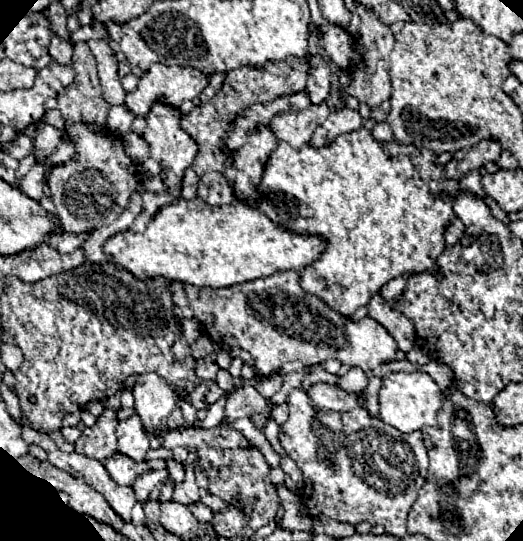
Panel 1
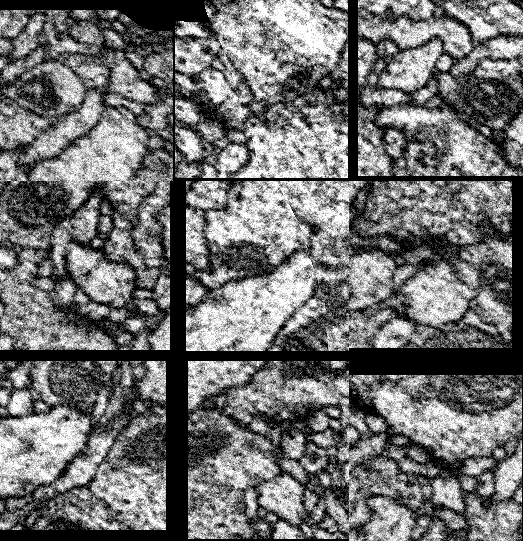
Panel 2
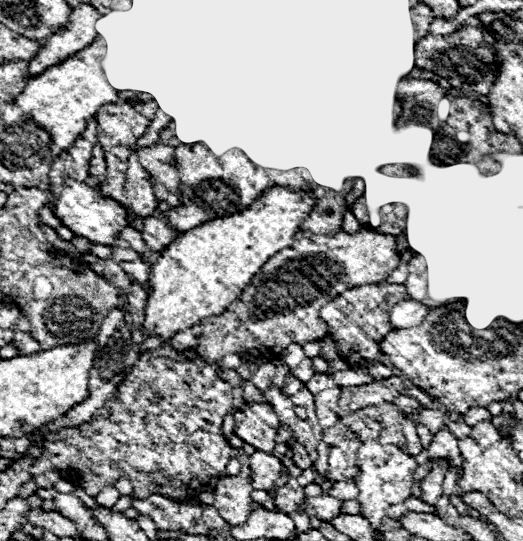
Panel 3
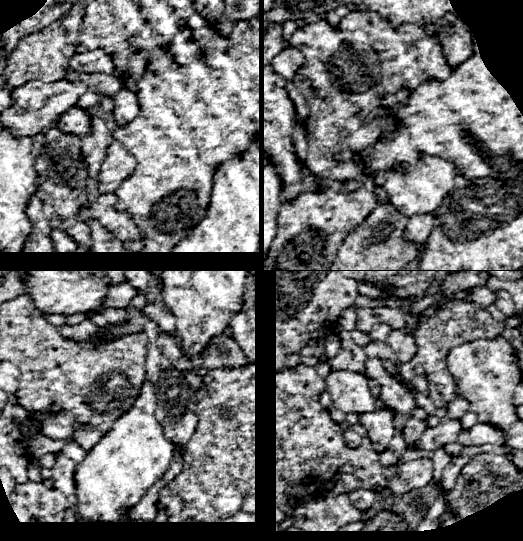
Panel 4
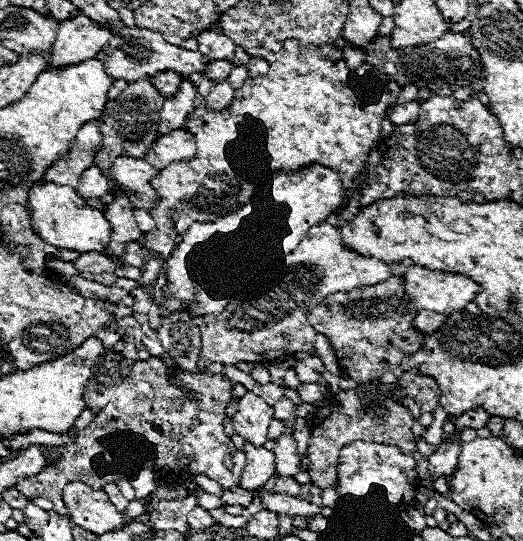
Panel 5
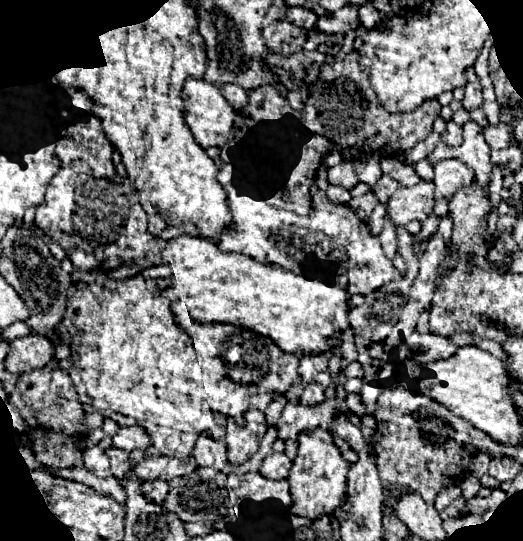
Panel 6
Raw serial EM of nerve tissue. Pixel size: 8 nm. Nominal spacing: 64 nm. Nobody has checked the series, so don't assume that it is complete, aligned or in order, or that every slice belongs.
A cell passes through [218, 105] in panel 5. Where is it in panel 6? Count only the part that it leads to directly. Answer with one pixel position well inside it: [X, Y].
[128, 437]

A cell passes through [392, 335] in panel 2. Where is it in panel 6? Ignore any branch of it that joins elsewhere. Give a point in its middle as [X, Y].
[238, 98]

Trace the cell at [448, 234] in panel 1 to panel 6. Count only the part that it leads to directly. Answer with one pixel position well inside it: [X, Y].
[81, 260]

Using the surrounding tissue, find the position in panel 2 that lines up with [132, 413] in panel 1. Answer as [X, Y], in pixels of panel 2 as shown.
[271, 524]

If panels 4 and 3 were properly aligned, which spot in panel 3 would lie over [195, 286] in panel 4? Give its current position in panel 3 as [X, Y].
[193, 270]

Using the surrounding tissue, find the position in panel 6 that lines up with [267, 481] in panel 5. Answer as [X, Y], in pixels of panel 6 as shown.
[462, 156]

